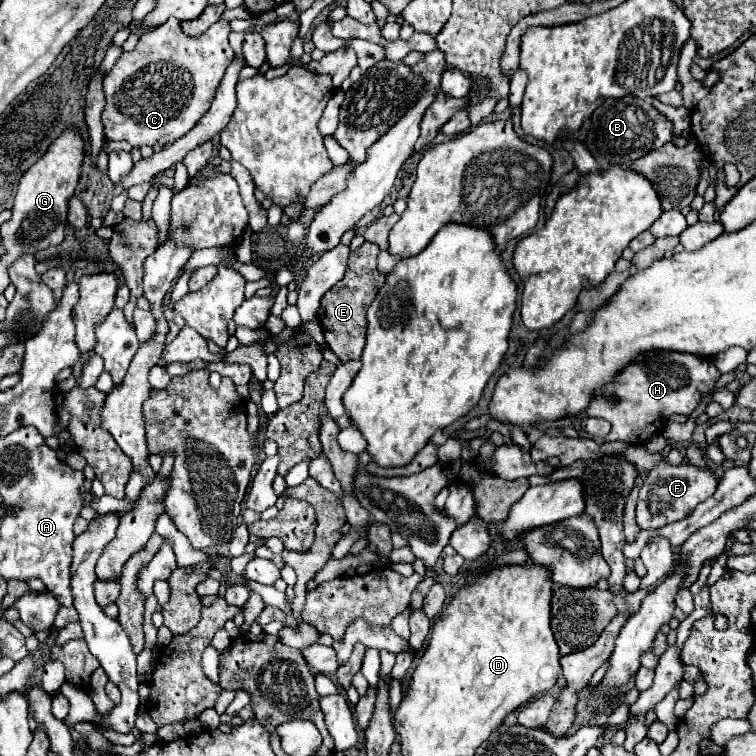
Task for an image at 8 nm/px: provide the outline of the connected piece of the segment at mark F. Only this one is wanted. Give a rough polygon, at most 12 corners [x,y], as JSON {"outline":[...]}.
{"outline":[[668,462],[646,474],[636,524],[662,528],[716,492],[718,474]]}

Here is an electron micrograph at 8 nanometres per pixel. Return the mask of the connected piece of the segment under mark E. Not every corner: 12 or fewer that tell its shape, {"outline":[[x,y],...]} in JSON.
{"outline":[[378,246],[350,252],[318,322],[340,360],[358,360],[366,310],[386,280]]}

